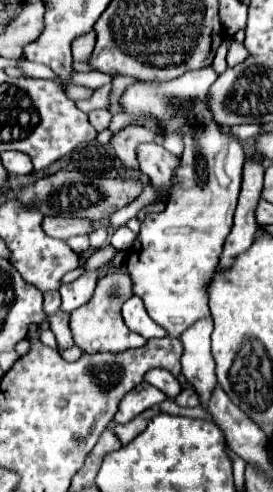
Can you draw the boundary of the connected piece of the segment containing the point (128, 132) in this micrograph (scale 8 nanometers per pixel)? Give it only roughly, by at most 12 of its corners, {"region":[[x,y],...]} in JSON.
{"region":[[124,126],[110,138],[126,168],[138,170],[136,146],[154,142],[154,130]]}

